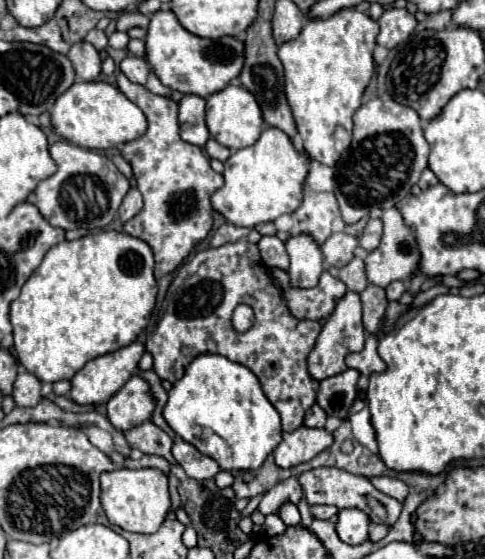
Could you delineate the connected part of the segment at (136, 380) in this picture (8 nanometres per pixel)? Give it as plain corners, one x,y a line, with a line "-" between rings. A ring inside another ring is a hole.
132,375
126,385
106,403
108,419
118,431
128,431
148,421
156,399
152,397
150,385
140,375

